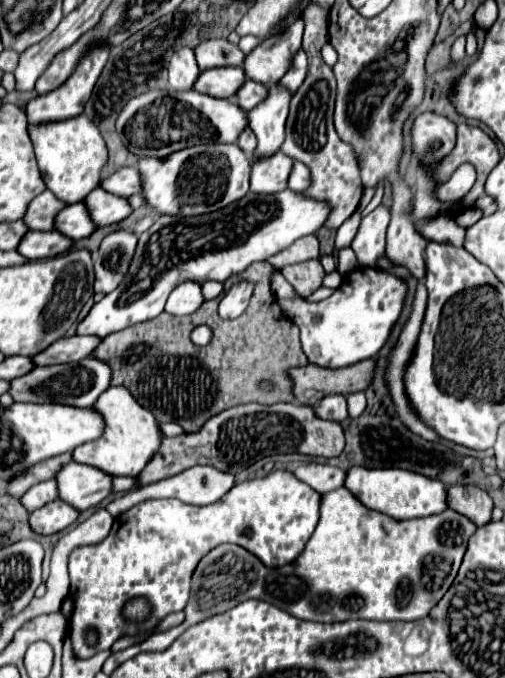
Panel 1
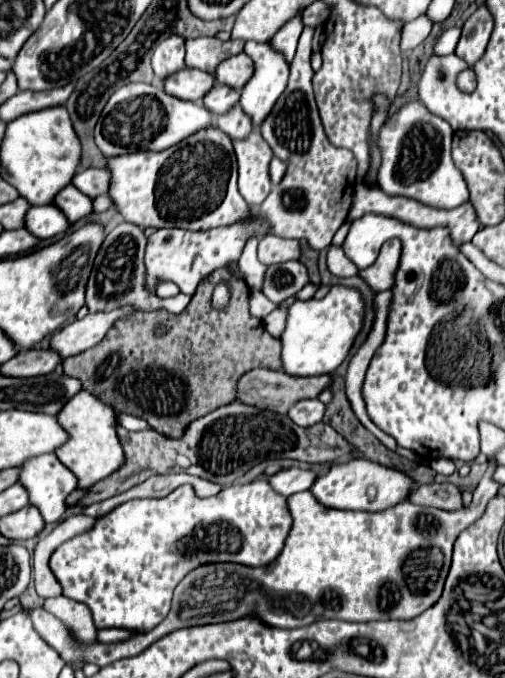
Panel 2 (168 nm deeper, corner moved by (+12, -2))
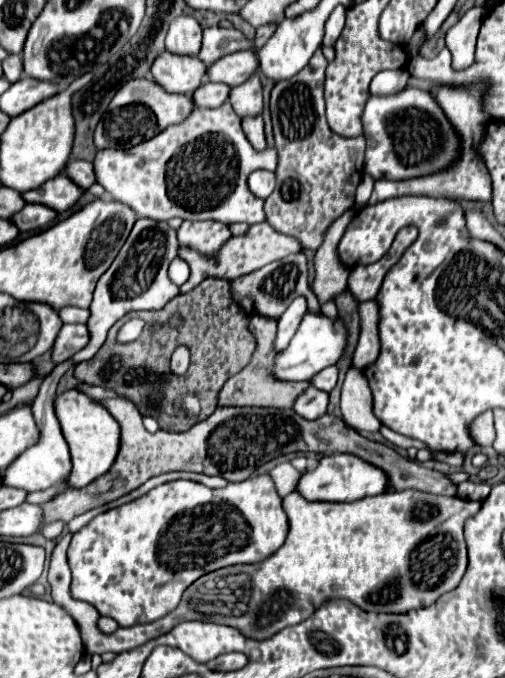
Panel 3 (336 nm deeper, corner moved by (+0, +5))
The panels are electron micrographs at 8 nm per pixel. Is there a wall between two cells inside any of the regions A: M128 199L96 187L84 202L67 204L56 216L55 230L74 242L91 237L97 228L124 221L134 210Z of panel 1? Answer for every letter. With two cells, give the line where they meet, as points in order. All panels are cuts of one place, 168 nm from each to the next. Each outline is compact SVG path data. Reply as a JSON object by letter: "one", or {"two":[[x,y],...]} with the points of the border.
{"A":{"two":[[84,202],[83,204],[91,220],[97,227]]}}

